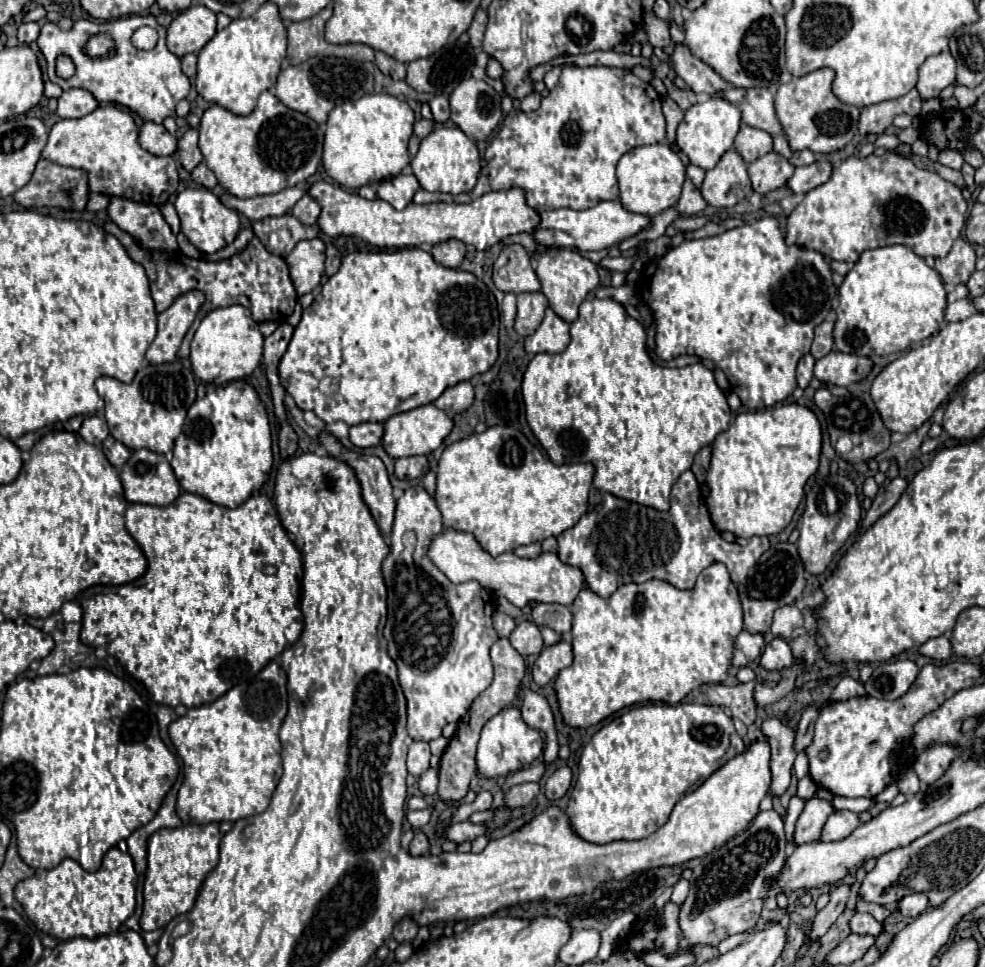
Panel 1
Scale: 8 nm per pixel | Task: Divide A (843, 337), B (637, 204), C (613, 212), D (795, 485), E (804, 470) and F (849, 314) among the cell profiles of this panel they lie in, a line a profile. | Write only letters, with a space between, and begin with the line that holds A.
A F
B
C
D E

